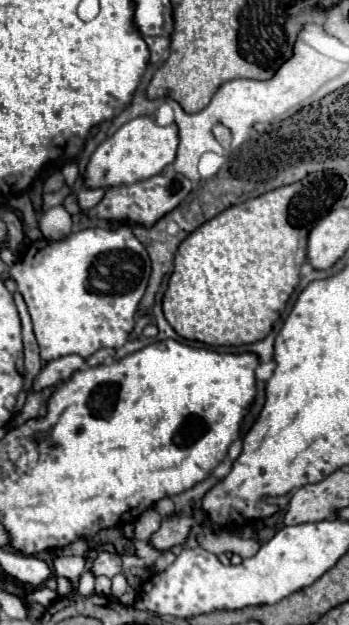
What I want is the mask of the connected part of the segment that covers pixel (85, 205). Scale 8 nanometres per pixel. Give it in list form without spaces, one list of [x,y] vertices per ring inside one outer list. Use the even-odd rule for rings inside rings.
[[[86,187],[80,189],[80,191],[76,193],[78,207],[80,207],[80,209],[92,209],[94,205],[98,205],[98,203],[102,201],[104,193],[106,193],[106,189],[86,189]]]

